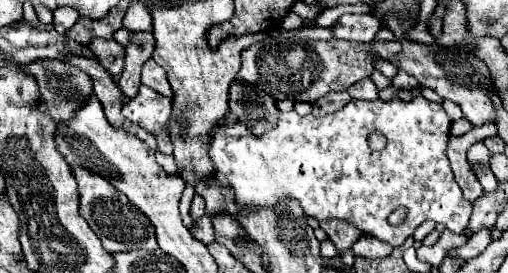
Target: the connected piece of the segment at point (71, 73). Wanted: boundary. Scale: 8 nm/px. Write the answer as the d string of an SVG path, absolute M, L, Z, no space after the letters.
M37 60L33 64L23 66L39 82L41 90L41 106L59 122L63 118L71 118L71 110L93 92L91 78L61 60Z

